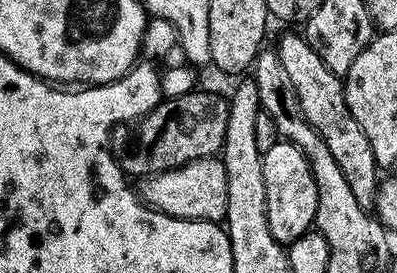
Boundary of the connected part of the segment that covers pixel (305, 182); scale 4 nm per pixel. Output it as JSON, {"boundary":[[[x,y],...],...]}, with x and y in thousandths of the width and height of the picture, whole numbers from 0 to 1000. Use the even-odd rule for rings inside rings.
{"boundary":[[[700,513],[693,538],[665,549],[657,564],[662,582],[662,670],[673,685],[673,817],[683,832],[683,861],[705,897],[728,901],[753,861],[781,850],[791,835],[788,806],[804,744],[804,700],[793,685],[793,641],[783,641],[778,586],[728,516]]]}

